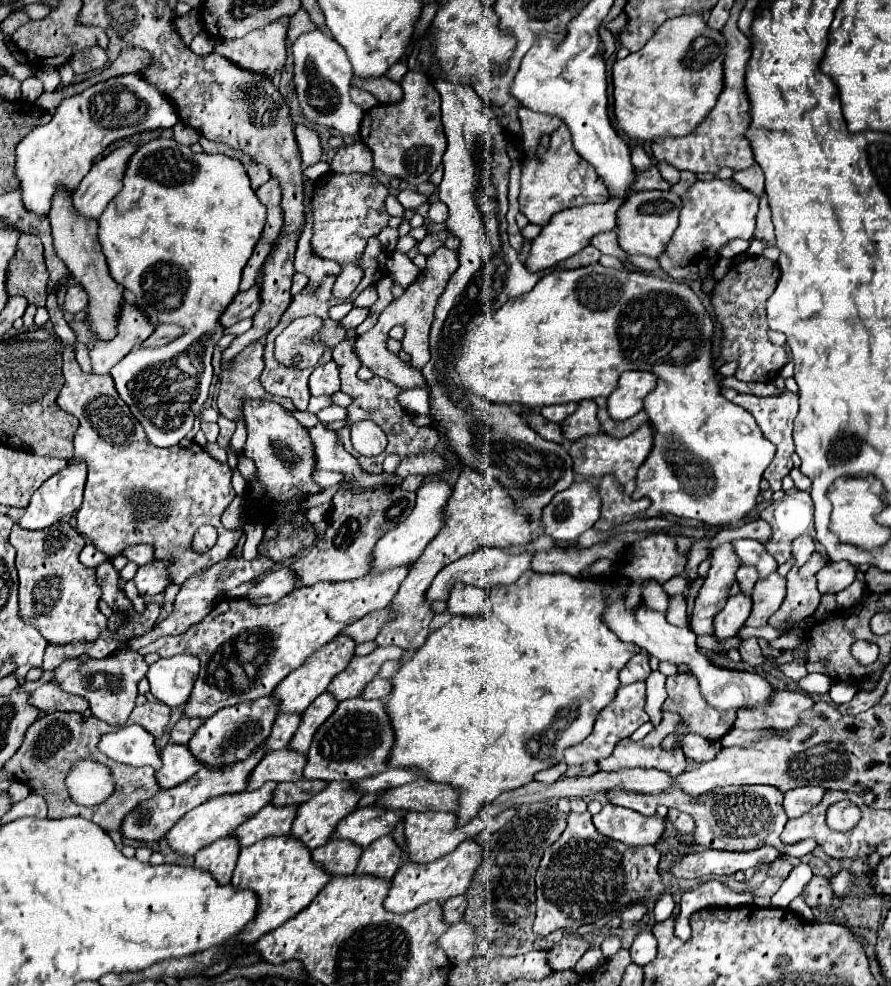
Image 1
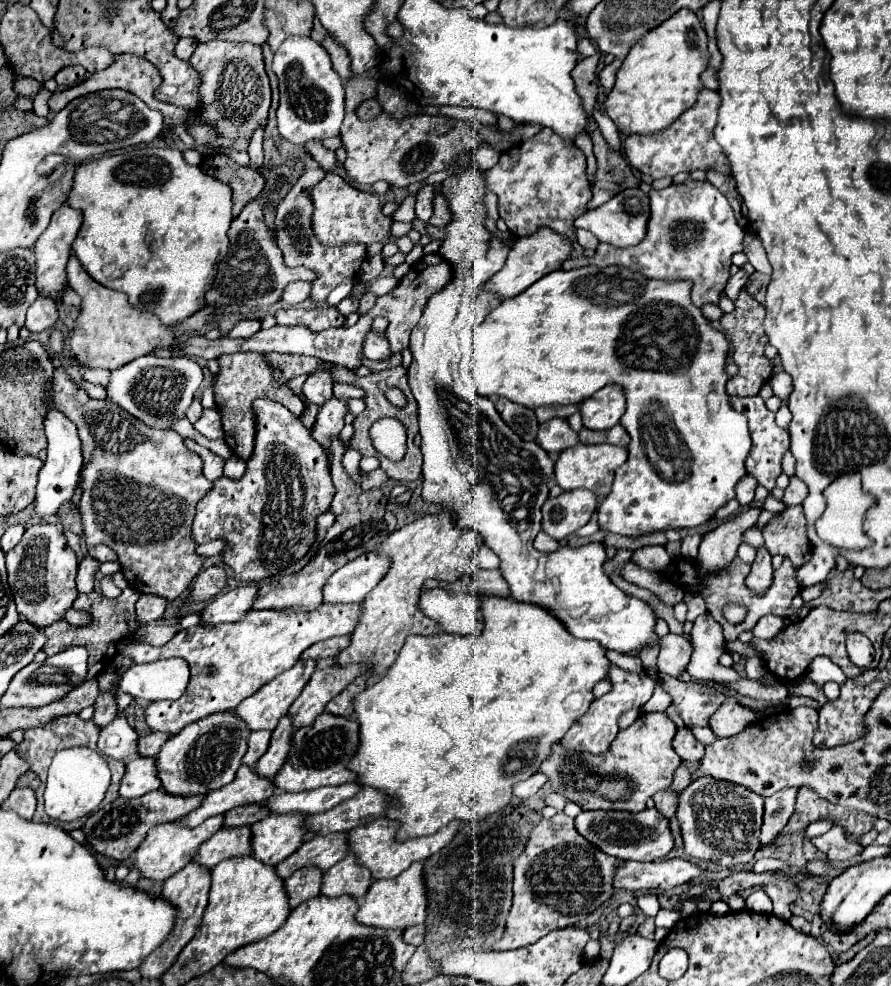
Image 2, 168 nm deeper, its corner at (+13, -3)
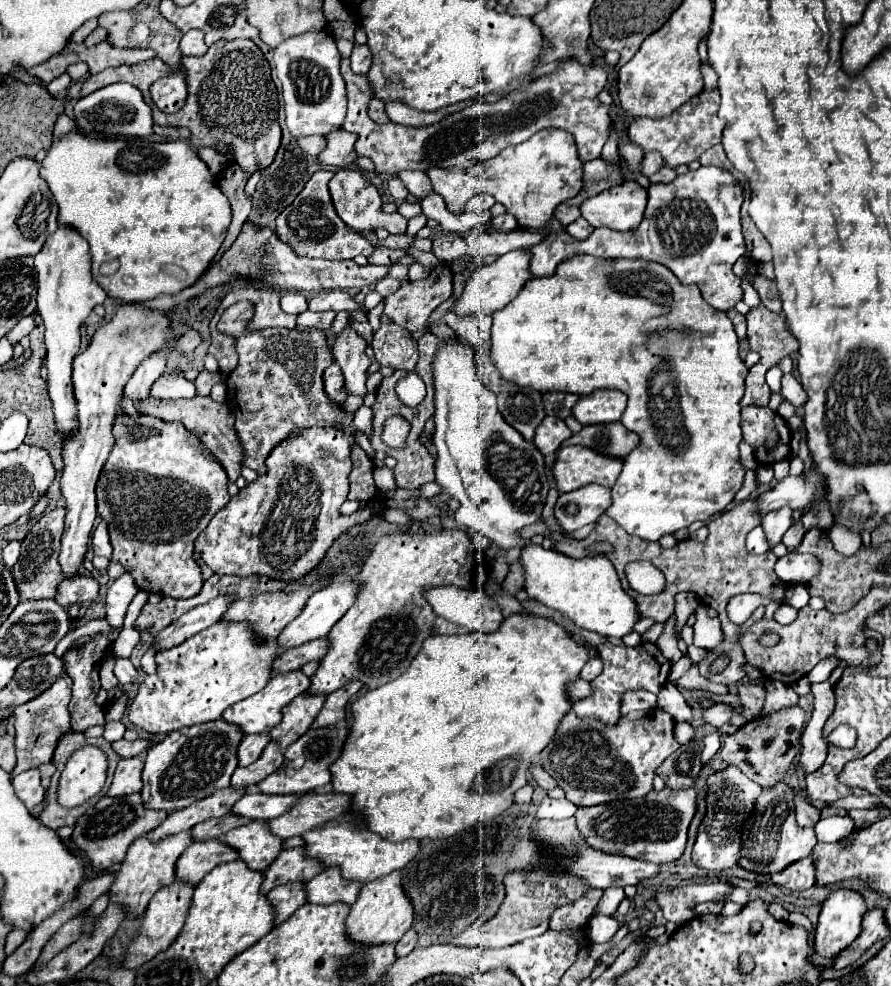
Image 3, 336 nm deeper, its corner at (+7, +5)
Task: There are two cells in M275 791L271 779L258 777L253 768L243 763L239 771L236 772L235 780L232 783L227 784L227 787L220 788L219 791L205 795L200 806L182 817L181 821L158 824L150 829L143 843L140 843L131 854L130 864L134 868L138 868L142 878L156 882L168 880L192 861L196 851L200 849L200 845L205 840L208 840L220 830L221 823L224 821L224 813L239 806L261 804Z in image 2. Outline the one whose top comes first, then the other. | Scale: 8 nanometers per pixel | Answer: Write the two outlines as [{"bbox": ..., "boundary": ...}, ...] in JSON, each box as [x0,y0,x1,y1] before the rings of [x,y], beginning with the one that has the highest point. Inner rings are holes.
[{"bbox":[181,763,275,828],"boundary":[[[243,763],[236,772],[235,780],[227,784],[227,787],[205,795],[198,808],[181,818],[181,825],[195,828],[211,816],[223,815],[232,808],[248,804],[261,804],[275,791],[271,779],[258,777],[253,768]]]},{"bbox":[130,815,223,882],"boundary":[[[218,815],[211,816],[195,828],[185,827],[181,825],[181,821],[158,824],[148,831],[143,843],[140,843],[131,854],[130,864],[138,868],[142,878],[164,882],[192,861],[200,845],[220,830],[222,821],[223,815]]]}]

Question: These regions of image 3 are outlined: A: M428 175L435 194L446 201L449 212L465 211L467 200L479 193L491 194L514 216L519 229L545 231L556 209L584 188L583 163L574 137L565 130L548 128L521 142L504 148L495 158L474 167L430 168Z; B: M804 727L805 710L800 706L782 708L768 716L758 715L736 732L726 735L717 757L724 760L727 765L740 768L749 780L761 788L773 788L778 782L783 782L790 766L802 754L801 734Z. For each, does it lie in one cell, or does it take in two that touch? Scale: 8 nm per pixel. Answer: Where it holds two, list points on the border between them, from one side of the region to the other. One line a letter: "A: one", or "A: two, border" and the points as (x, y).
A: one
B: one

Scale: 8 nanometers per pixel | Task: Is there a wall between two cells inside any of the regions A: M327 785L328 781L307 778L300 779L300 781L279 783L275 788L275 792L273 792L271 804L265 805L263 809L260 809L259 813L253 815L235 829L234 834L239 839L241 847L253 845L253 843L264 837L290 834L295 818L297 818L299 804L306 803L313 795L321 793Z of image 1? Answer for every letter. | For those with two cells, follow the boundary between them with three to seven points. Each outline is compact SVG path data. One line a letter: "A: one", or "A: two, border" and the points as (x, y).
A: two, border (271, 804), (285, 804), (298, 804)

